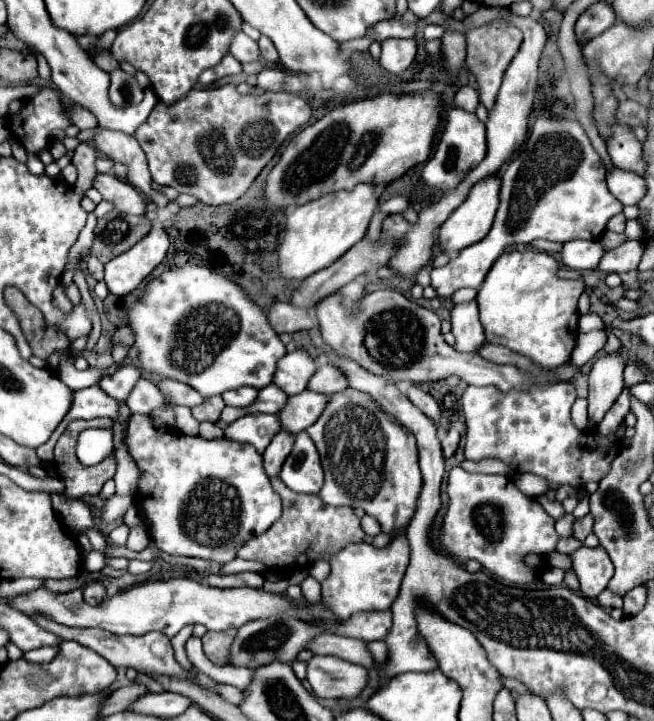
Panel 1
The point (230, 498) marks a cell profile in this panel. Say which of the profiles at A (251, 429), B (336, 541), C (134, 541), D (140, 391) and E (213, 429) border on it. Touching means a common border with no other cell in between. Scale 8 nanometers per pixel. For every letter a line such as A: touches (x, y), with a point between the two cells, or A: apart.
A: touches (243, 442)
B: touches (273, 522)
C: touches (148, 533)
D: touches (141, 413)
E: touches (209, 439)

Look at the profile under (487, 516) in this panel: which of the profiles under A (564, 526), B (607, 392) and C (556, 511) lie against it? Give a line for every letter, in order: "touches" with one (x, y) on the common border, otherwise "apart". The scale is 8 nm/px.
A: touches (556, 530)
B: apart
C: touches (544, 509)

